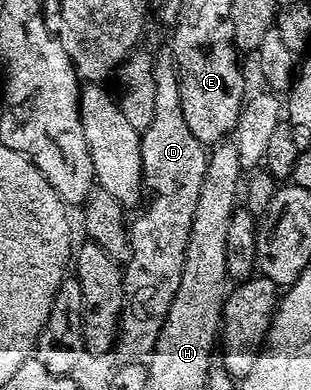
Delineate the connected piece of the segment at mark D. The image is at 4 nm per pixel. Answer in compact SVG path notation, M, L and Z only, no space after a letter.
M157 52L154 68L154 119L150 127L143 130L140 139L143 188L147 192L149 189L152 194L149 197L147 194L146 204L139 210L141 213L133 221L131 218L130 252L122 269L125 303L120 316L118 353L120 349L124 359L140 359L151 353L162 331L162 323L170 311L170 303L174 303L178 283L182 283L188 236L208 166L209 150L196 138L194 131L186 127L186 119L182 115L180 79L176 76L173 54Z

